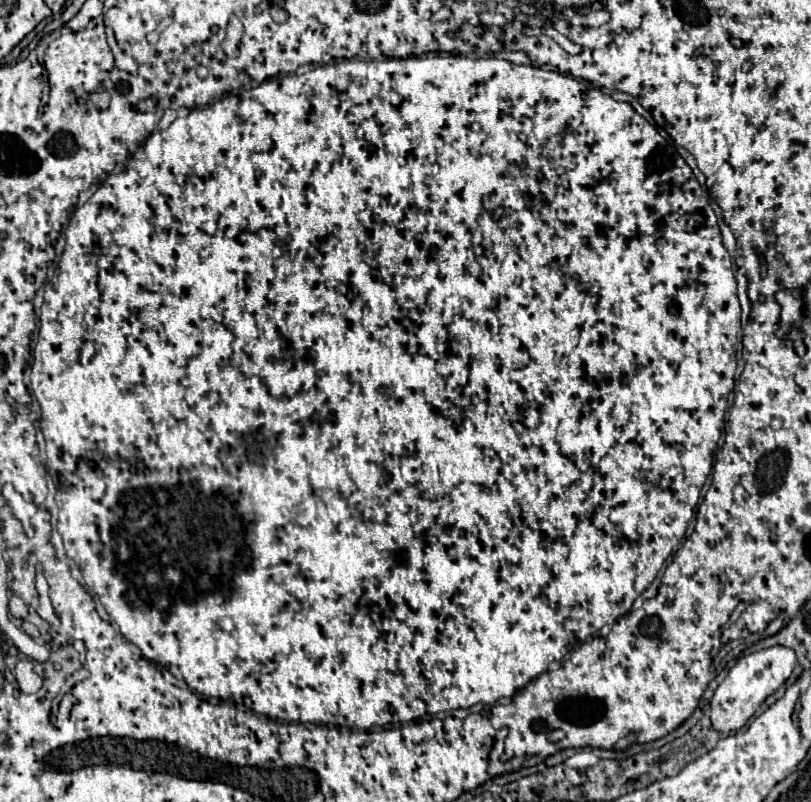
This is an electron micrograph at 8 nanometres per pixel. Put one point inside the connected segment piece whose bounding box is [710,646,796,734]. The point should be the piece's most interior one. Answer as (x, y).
(753, 678)

